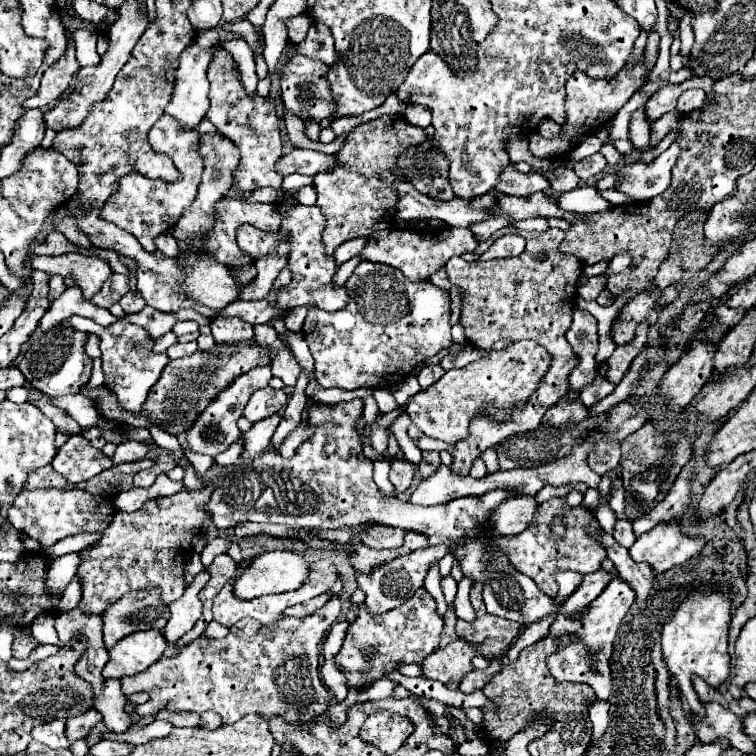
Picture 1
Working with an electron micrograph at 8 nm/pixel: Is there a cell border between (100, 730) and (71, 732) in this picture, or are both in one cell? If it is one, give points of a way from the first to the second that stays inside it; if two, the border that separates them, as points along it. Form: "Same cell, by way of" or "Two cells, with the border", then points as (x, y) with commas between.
Two cells, with the border (86, 739), (86, 736), (88, 736), (88, 734), (90, 733), (92, 726), (95, 726), (98, 722), (103, 721)

